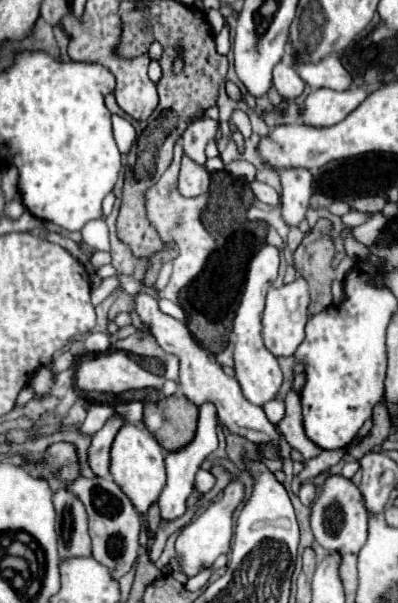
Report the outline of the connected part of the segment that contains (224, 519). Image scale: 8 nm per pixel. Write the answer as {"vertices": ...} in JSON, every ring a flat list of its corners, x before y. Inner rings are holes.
{"vertices":[[232,481,224,489,224,495,222,495,220,501,212,503,206,511,202,511,192,523,188,523,180,531,180,535,176,539,176,559,182,567,182,571,186,573,186,577,200,573,202,569,210,567,218,555,230,551,230,541,232,541,232,535,234,535,232,513,242,503,242,499,244,499,244,485,240,481]]}

